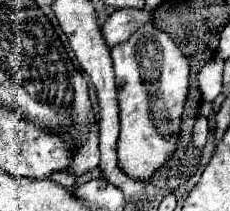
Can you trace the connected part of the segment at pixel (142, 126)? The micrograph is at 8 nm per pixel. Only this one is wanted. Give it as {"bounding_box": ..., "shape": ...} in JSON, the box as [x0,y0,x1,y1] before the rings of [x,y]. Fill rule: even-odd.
{"bounding_box":[111,22,189,180],"shape":[[[145,22],[127,42],[111,48],[115,66],[121,134],[117,142],[119,166],[125,174],[149,180],[177,146],[179,122],[189,86],[189,62],[171,36],[153,22]]]}

